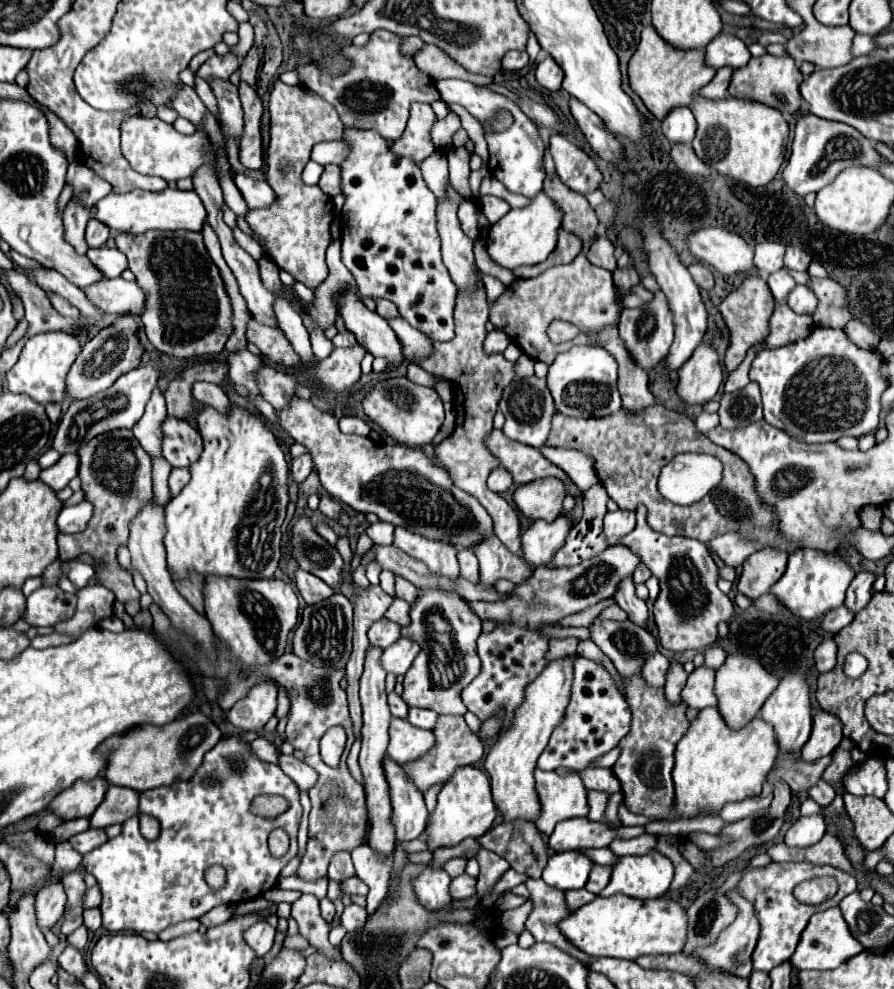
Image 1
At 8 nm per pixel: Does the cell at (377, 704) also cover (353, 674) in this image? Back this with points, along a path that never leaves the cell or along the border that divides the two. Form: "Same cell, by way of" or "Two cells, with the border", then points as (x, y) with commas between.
Two cells, with the border (360, 736), (362, 729), (362, 707), (359, 699), (359, 689), (361, 675), (364, 671), (365, 657), (370, 645)

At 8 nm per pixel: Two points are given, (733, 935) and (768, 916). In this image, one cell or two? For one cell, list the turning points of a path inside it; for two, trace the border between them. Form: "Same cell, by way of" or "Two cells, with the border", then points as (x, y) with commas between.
Two cells, with the border (738, 886), (743, 897), (752, 901), (753, 905), (755, 905), (757, 919), (761, 924), (758, 943), (751, 955), (752, 970)

